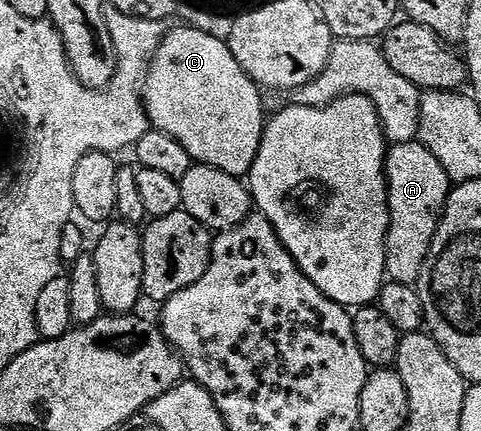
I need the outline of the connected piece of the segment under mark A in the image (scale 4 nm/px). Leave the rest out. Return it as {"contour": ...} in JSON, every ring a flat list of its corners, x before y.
{"contour":[[418,140,414,142,395,143,395,145,389,149,388,156,384,160,384,173,388,179,388,235,386,236,386,244,384,245,384,272,393,282,406,284,407,286,416,286,417,283,419,283,422,268,426,264,426,256,430,252,430,244,436,235,438,212,443,211,444,201,448,199,448,192,452,189,454,183,446,176,446,168,442,168,442,164,438,164,438,156,434,156,434,152,430,152]]}

